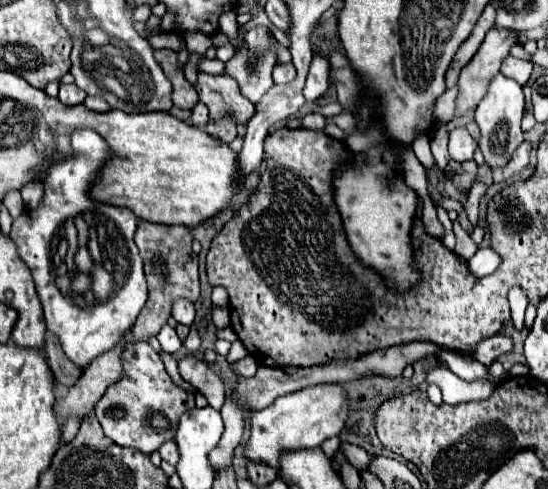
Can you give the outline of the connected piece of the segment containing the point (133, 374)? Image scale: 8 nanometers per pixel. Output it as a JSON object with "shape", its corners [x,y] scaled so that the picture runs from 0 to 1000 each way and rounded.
{"shape":[[[237,701],[223,722],[223,771],[193,796],[175,828],[175,853],[190,890],[219,914],[241,914],[266,930],[285,922],[292,906],[314,902],[328,849],[354,832],[354,804],[325,791],[303,763],[292,726],[266,701]]]}

